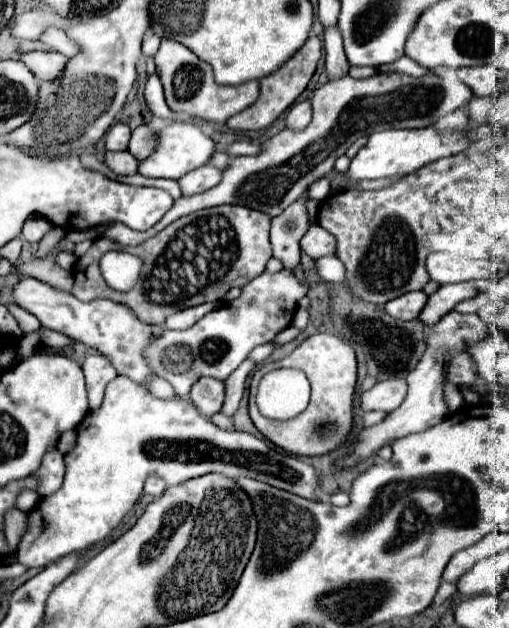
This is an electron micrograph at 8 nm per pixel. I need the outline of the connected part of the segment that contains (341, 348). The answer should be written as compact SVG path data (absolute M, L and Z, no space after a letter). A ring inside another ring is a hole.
M317 333L309 339L305 339L291 355L277 363L263 365L257 369L251 377L251 397L249 397L249 415L255 423L255 427L265 435L273 445L281 447L283 451L299 457L317 457L335 451L341 447L349 433L353 431L353 395L355 395L355 385L357 385L357 355L355 349L345 343L343 339L329 335L329 333ZM279 367L295 367L305 371L307 377L311 377L311 401L309 407L287 421L275 421L267 419L259 413L255 405L255 393L257 393L257 383L259 379Z

